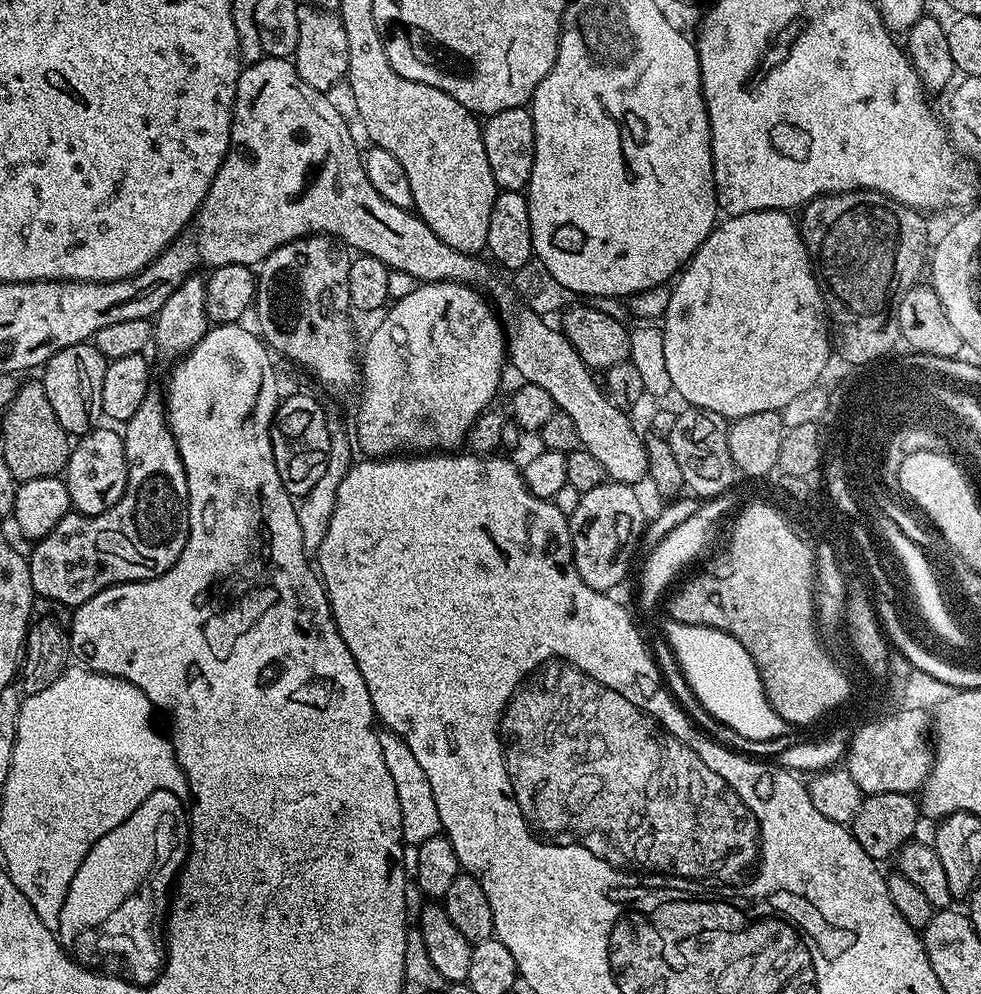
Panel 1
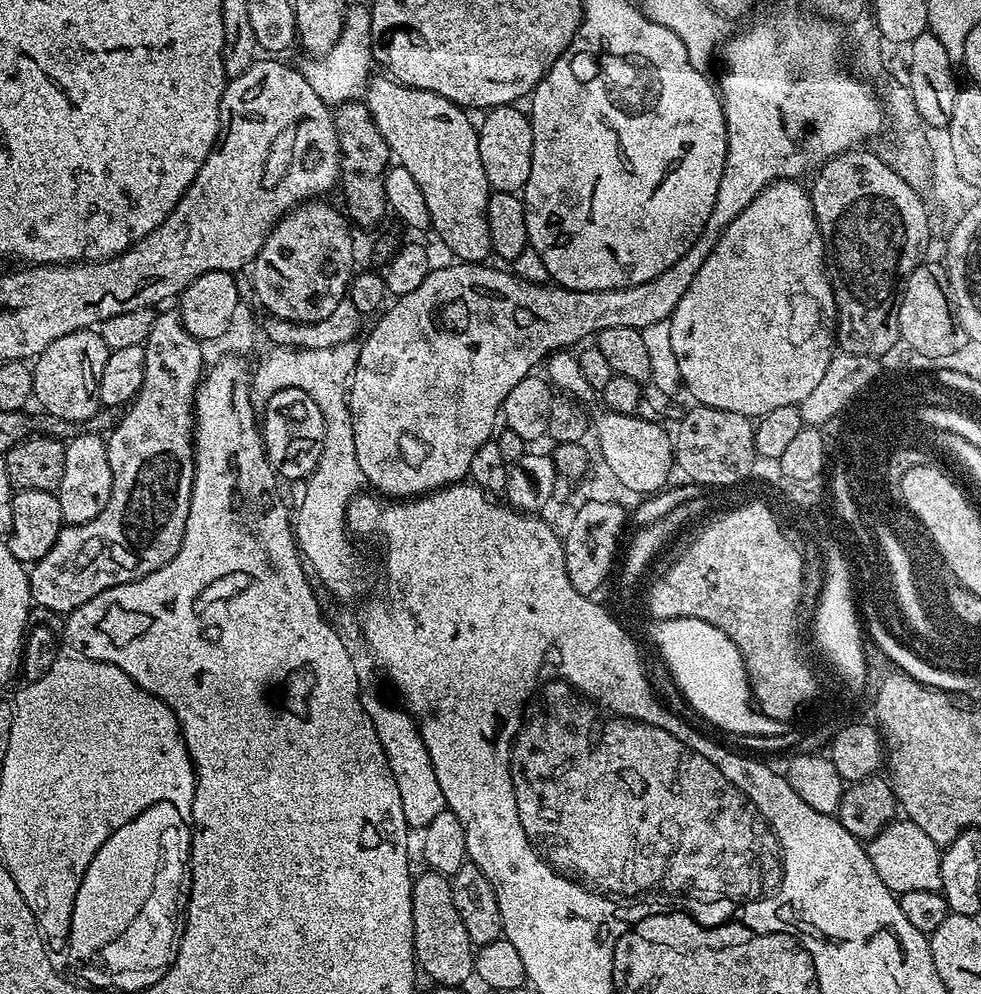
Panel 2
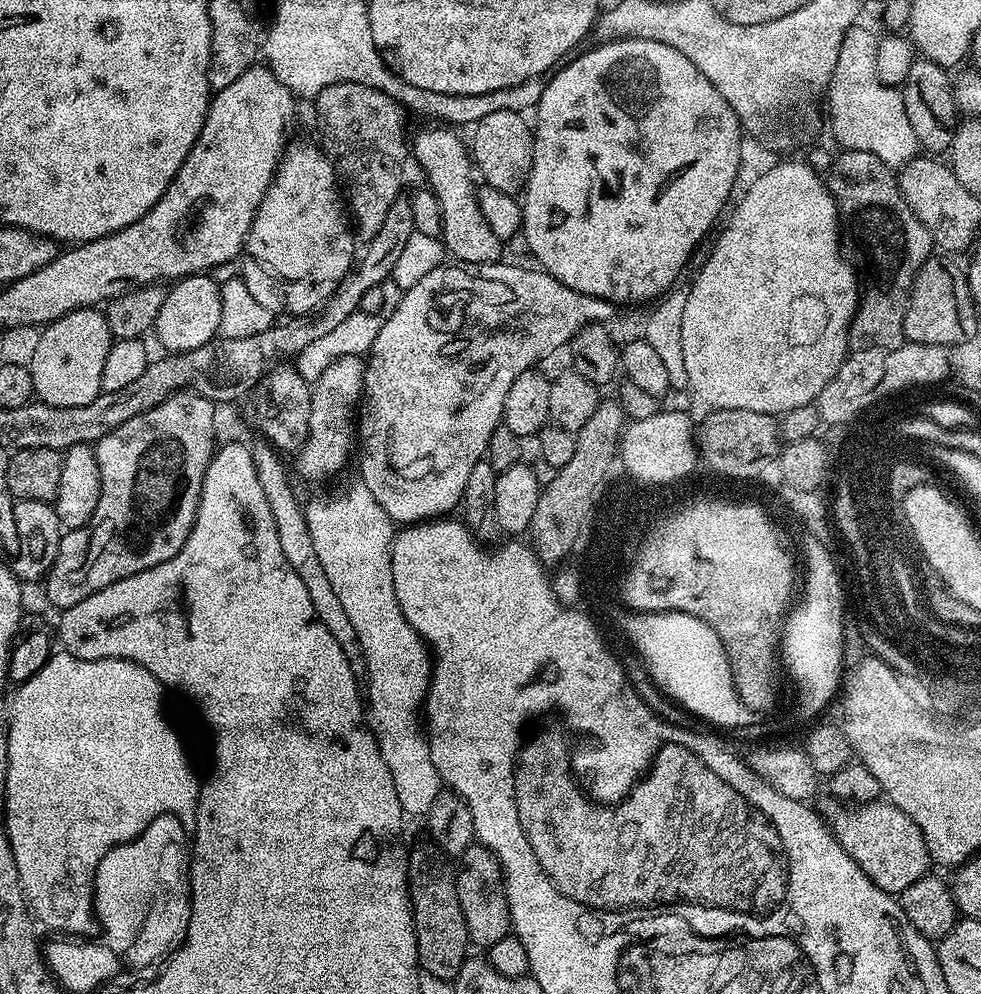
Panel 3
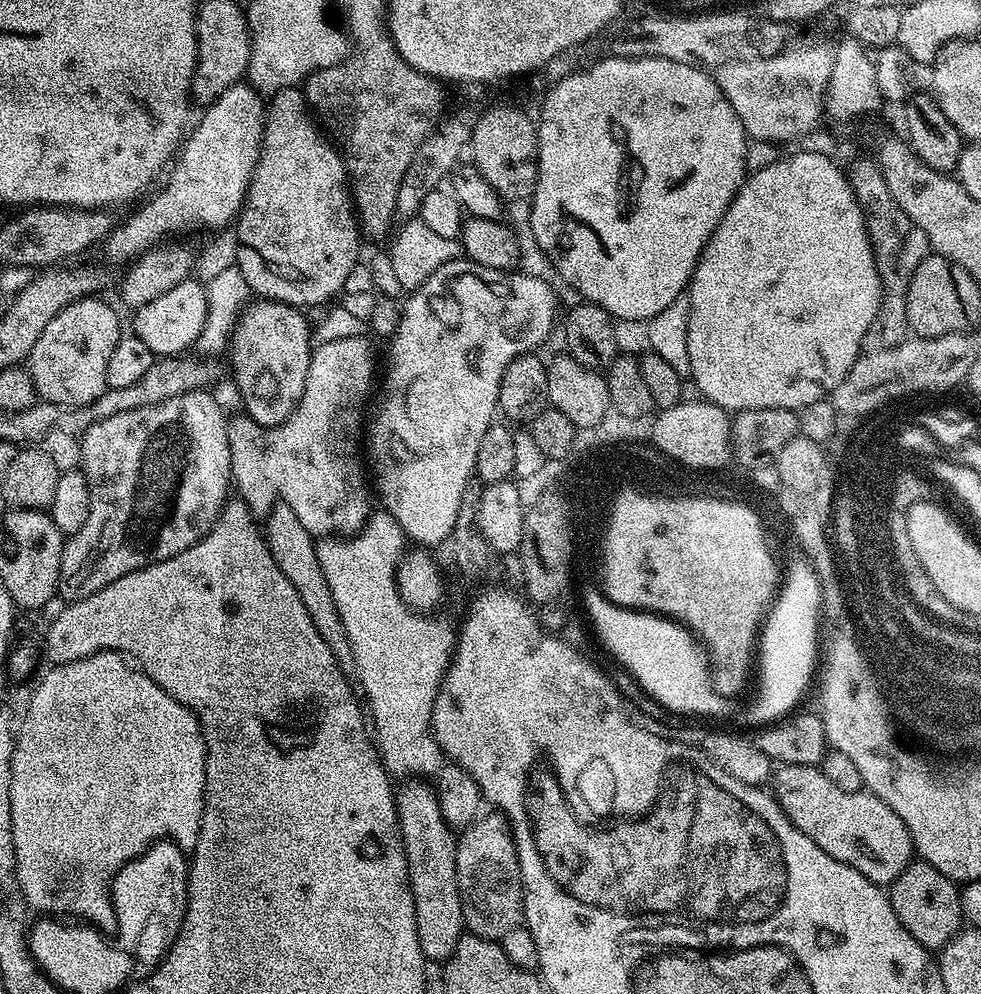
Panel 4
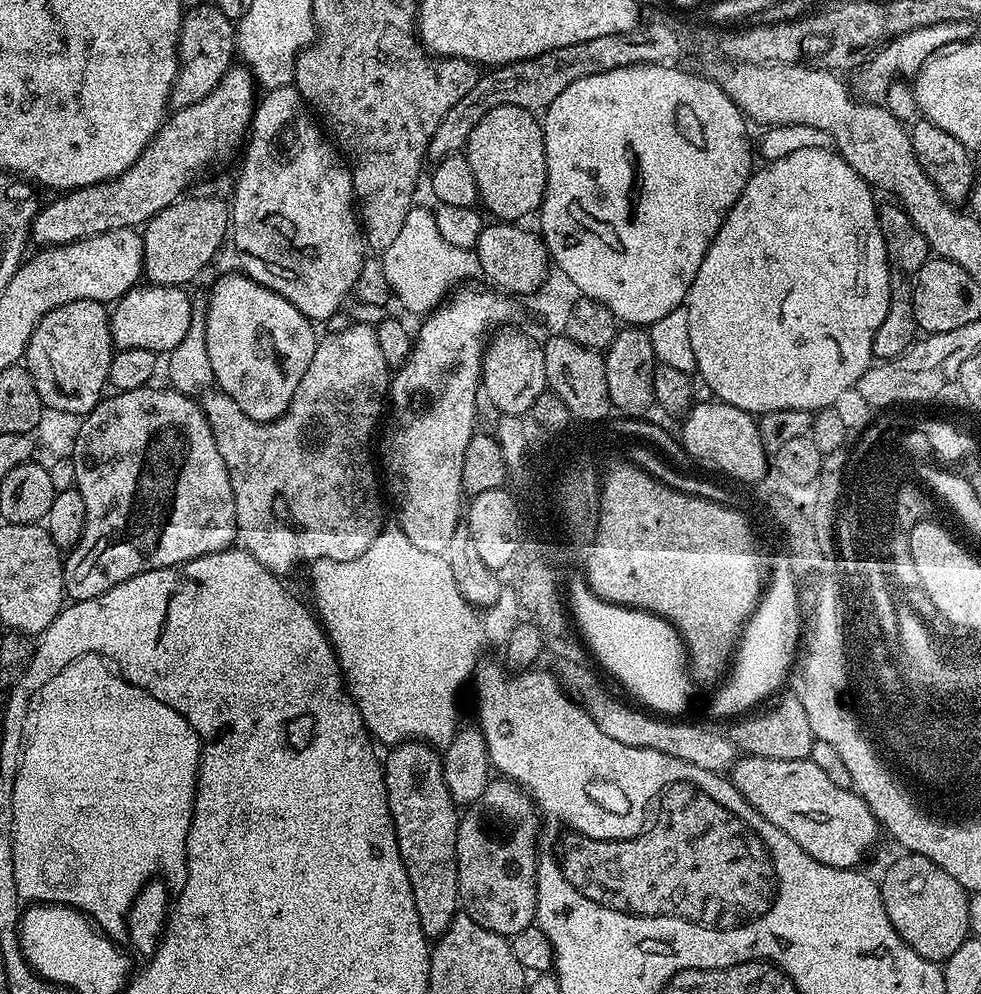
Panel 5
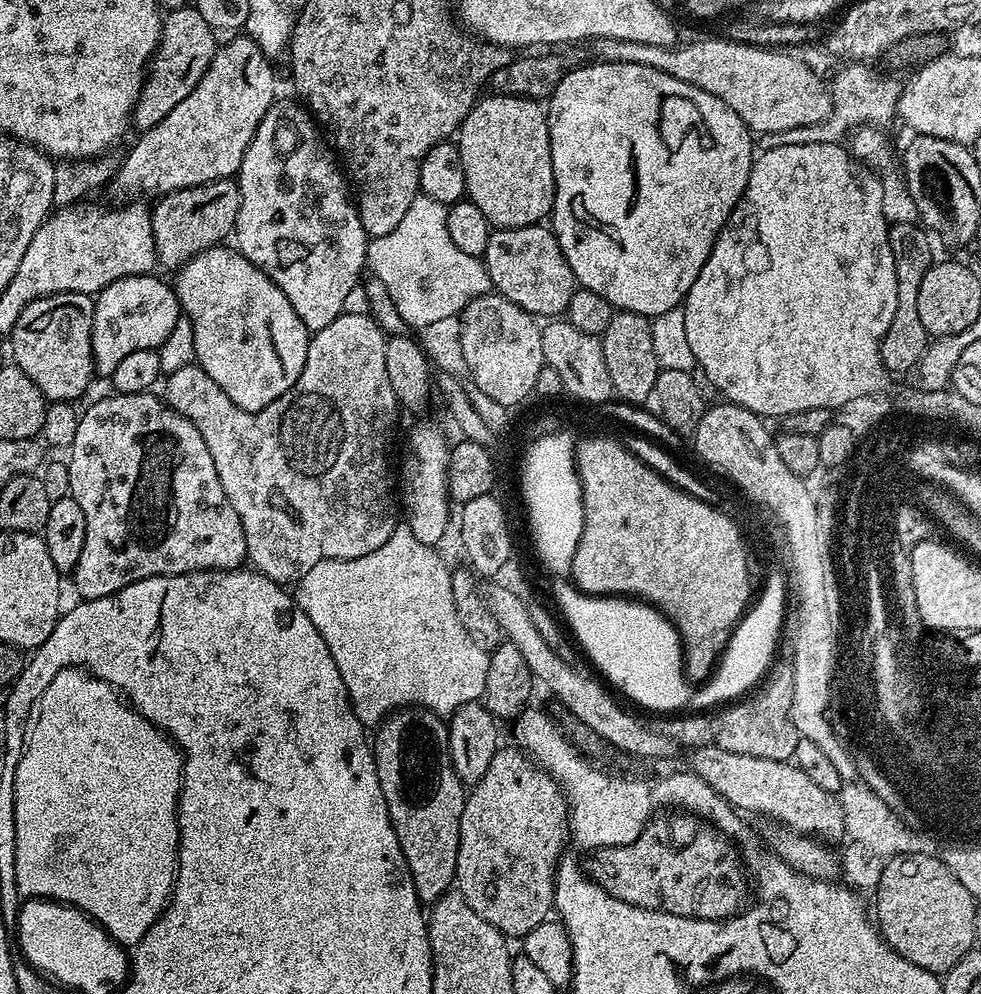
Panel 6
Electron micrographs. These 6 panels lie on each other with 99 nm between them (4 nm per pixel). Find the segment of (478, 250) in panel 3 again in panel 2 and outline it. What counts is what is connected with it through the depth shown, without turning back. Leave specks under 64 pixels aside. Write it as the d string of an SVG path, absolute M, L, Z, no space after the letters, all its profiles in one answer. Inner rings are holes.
M376 74L368 82L366 93L368 112L378 126L378 134L386 138L388 151L410 175L426 197L426 206L430 209L431 231L453 252L457 261L465 264L479 264L493 255L490 242L490 226L486 222L486 206L490 189L486 170L482 170L482 154L478 154L478 128L467 111L452 100L442 98L430 90L411 88L399 84L388 74Z

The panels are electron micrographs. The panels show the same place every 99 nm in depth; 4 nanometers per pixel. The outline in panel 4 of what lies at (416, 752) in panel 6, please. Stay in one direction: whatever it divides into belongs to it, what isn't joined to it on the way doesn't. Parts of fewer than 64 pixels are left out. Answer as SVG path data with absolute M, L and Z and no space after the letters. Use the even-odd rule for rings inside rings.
M404 782L395 793L396 817L400 823L400 837L404 843L404 853L408 859L408 885L414 898L414 918L418 926L418 946L422 946L425 961L440 960L447 962L454 954L460 937L465 935L462 898L458 890L456 877L456 841L457 833L442 818L438 806L435 787L428 782Z

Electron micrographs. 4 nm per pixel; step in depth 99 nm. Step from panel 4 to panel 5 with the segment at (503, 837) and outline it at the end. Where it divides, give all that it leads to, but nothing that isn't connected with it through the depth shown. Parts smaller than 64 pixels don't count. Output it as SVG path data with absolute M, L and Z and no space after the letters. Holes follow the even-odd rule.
M503 778L493 779L478 802L467 805L460 816L456 839L456 869L458 870L459 903L474 922L489 928L494 934L510 938L518 930L534 923L536 918L536 853L542 827L538 809L519 784Z

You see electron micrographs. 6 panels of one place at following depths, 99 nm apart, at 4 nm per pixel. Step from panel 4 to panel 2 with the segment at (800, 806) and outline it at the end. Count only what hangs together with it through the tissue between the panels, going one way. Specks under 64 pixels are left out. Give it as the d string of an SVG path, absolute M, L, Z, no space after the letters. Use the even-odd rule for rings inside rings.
M897 818L886 825L873 840L867 841L868 857L882 882L894 893L910 890L940 892L942 866L940 865L941 845L934 842L919 826L907 818Z

